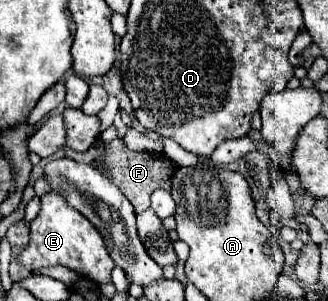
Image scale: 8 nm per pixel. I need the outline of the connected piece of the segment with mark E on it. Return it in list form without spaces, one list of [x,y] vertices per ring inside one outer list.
[[[46,193],[42,199],[42,209],[38,213],[38,217],[30,223],[30,243],[28,247],[20,253],[20,263],[30,269],[32,273],[36,273],[42,267],[50,267],[50,265],[66,265],[70,269],[74,269],[80,275],[90,277],[96,283],[106,283],[110,281],[110,273],[112,273],[112,257],[108,255],[108,249],[104,247],[104,239],[102,235],[96,231],[96,227],[76,209],[72,209],[64,197],[56,195],[56,193]]]

